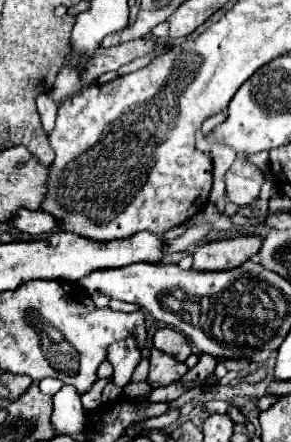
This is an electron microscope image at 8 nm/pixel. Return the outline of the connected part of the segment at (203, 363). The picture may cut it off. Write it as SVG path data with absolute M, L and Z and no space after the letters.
M199 354L197 366L193 366L193 368L183 376L183 380L185 380L185 382L187 382L187 380L203 380L203 378L207 378L207 376L215 370L215 364L217 364L217 360L211 358L211 354Z

